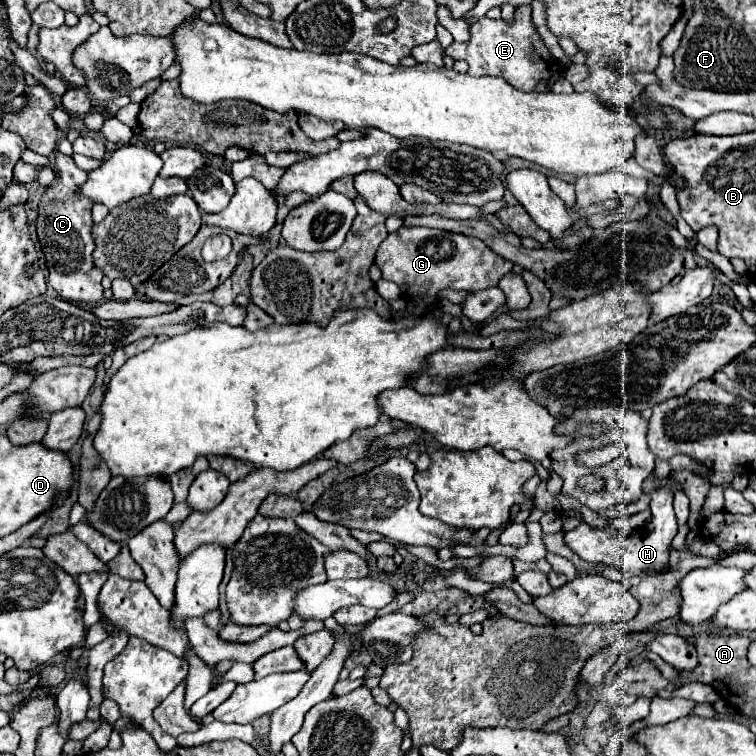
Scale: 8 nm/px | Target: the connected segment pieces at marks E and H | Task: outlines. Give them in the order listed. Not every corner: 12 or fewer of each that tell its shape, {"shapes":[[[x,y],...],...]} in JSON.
{"shapes":[[[484,16],[444,50],[522,92],[560,70],[532,24]],[[672,492],[650,494],[652,522],[634,538],[618,530],[564,532],[586,562],[614,566],[624,576],[668,572],[676,536]]]}

